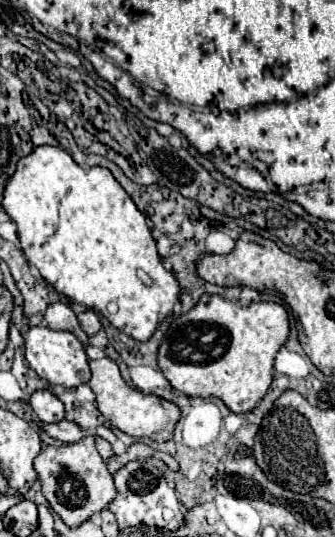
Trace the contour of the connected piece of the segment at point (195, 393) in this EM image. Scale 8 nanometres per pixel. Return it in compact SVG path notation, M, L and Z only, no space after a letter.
M201 295L197 305L179 315L159 345L157 363L175 391L187 397L217 397L233 413L251 411L267 393L273 375L273 357L289 337L287 311L271 301L239 305L219 295Z

